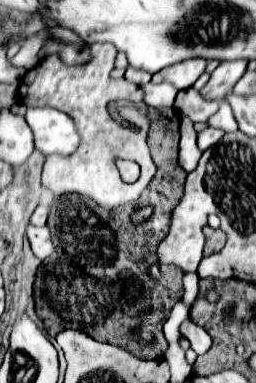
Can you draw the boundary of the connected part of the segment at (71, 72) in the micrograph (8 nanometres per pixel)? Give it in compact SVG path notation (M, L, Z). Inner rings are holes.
M92 44L92 62L86 66L66 66L58 56L44 58L32 72L28 72L20 84L20 100L26 106L50 106L66 112L80 134L78 152L70 156L46 156L42 184L56 196L66 192L76 192L92 198L98 206L112 210L116 206L136 202L142 190L152 180L156 166L150 158L150 148L146 144L146 134L136 128L126 128L110 118L106 106L114 100L142 102L142 88L130 84L128 80L112 80L110 72L114 68L118 50L112 44ZM114 158L136 160L140 164L140 178L134 184L122 182Z

